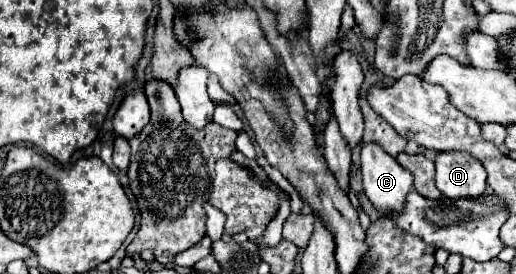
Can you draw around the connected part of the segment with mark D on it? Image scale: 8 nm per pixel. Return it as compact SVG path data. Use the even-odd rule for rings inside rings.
M444 152L436 158L436 188L446 198L478 200L486 190L486 170L470 154Z

